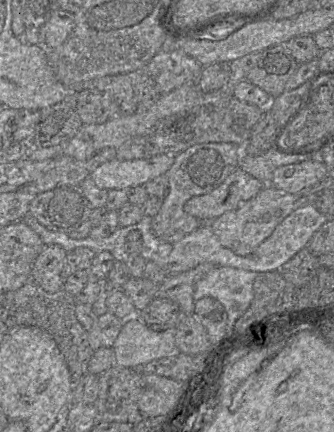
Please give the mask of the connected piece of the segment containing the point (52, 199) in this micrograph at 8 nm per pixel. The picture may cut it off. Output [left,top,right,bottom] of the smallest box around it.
[28,186,94,233]

